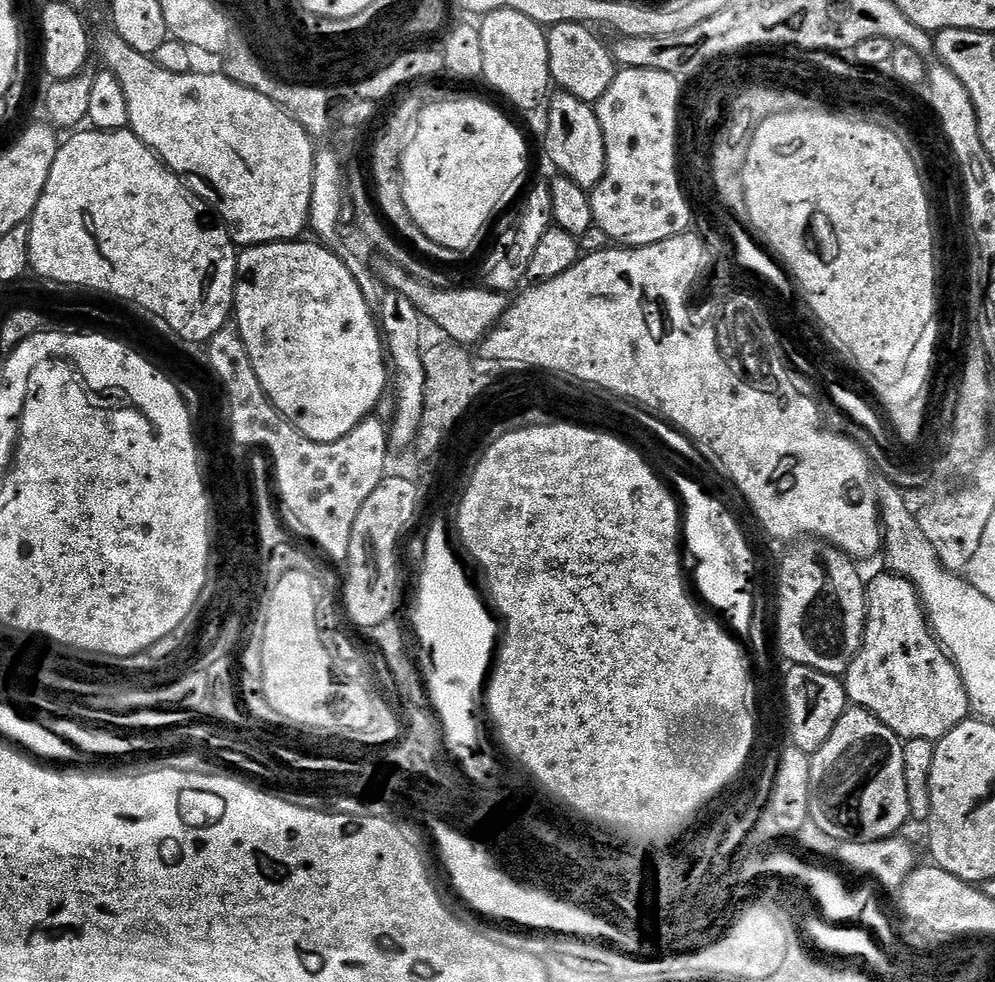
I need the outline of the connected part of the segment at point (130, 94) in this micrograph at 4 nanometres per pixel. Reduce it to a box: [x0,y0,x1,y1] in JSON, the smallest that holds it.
[94,30,317,249]

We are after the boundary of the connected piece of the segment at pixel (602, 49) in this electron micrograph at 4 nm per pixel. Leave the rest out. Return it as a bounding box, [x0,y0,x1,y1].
[547,22,618,105]

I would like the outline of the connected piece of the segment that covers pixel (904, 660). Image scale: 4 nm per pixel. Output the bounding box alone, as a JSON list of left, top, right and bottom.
[842,571,969,742]

